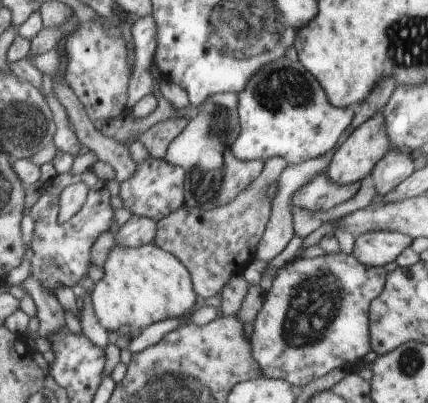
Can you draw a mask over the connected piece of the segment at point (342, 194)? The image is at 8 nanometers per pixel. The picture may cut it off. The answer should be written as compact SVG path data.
M323 171L293 193L292 205L309 211L329 211L353 199L362 183L363 180L351 185L337 185L329 179L327 171Z

